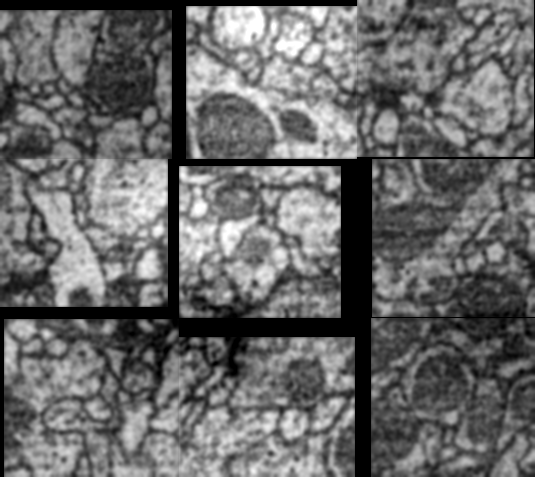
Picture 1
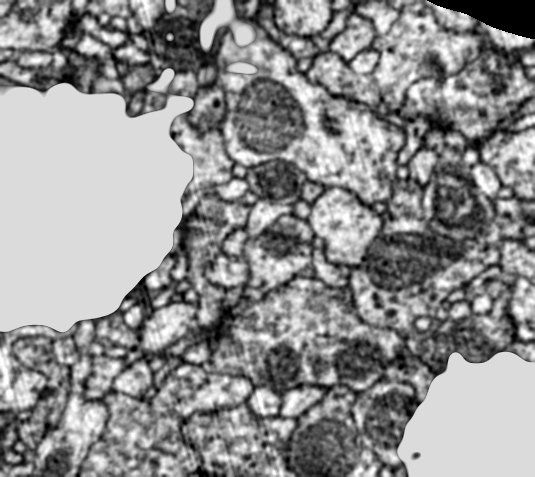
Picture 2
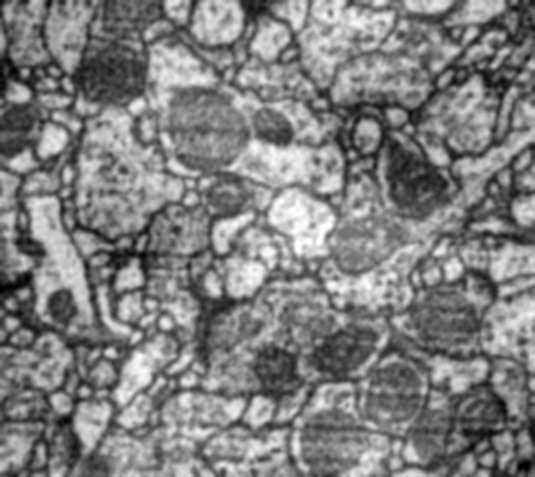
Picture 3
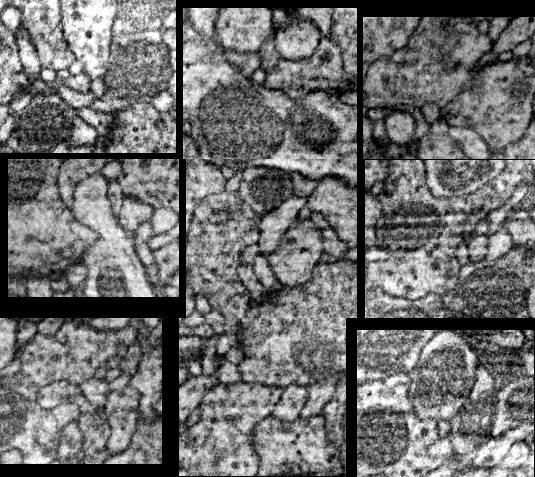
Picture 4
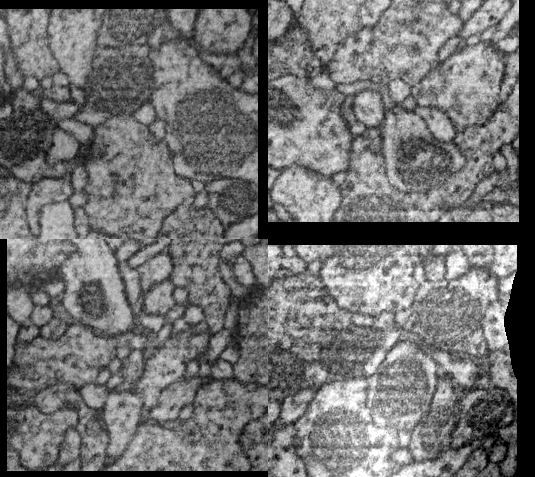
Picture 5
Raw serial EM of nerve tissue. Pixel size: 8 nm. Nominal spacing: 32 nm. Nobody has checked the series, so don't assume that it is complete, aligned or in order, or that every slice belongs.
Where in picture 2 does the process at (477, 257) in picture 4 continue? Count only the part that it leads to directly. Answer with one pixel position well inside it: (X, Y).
(462, 310)

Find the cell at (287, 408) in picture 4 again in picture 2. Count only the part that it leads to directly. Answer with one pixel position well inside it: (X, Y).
(266, 403)

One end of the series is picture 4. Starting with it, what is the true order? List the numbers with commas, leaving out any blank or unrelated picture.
4, 5, 3, 1, 2

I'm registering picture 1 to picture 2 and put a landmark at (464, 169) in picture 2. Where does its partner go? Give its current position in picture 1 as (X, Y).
(427, 124)

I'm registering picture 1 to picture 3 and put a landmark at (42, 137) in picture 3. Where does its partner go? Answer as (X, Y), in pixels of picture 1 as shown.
(56, 155)

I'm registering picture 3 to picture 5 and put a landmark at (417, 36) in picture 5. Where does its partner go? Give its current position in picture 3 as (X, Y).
(416, 63)

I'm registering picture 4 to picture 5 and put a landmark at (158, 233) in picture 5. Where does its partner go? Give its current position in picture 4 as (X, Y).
(190, 223)

